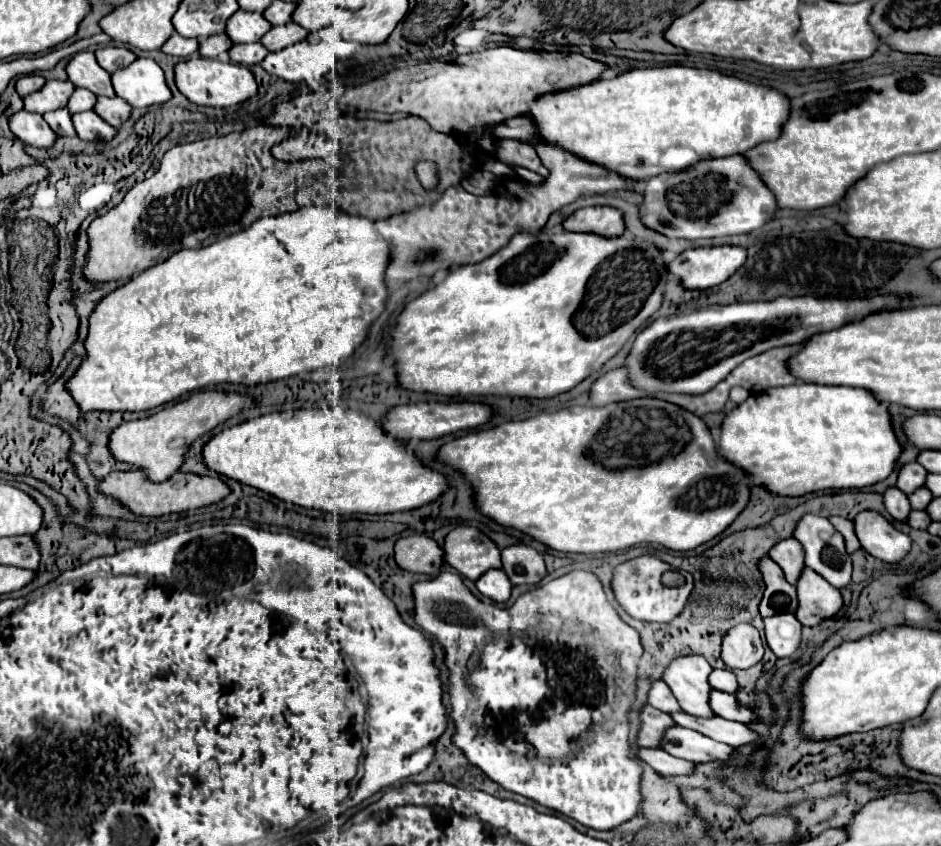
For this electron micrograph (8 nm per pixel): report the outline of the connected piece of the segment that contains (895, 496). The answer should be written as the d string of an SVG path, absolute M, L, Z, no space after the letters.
M889 488L885 494L883 494L883 500L885 500L885 506L887 506L887 512L895 518L895 520L901 520L905 522L911 514L911 502L907 498L905 492L901 492L899 488Z

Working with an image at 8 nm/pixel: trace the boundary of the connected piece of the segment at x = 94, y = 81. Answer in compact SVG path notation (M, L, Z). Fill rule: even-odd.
M91 50L75 54L67 64L67 74L77 88L91 90L95 96L115 96L111 74L97 64L95 54Z

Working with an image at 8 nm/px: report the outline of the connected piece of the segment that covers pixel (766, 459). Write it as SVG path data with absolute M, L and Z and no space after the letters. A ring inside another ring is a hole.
M791 384L751 394L741 406L731 410L723 422L719 452L725 460L757 476L771 492L781 496L803 496L827 488L865 488L885 480L903 454L903 446L893 430L889 404L881 402L867 388Z

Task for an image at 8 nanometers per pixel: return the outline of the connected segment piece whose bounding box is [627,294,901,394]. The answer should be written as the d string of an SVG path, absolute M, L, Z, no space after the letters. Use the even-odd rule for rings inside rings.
M879 294L873 298L815 298L815 296L781 296L771 302L747 302L747 304L729 304L729 306L709 306L705 310L693 312L693 314L681 314L681 316L667 316L657 318L651 326L647 326L635 340L633 350L627 358L627 368L631 370L631 376L637 386L647 388L647 392L685 392L685 394L701 394L725 380L737 364L743 360L757 356L765 350L797 344L813 334L829 332L833 328L841 328L843 324L863 320L869 314L877 314L883 310L895 310L901 304L901 298L897 294Z

